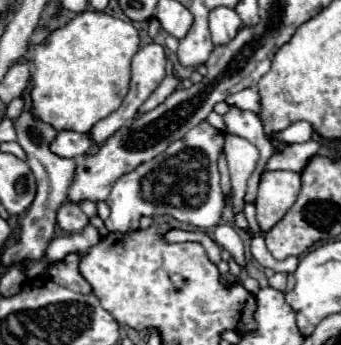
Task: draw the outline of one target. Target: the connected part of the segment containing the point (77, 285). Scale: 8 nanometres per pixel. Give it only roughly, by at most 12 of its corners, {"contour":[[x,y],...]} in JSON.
{"contour":[[67,254],[51,266],[51,280],[79,294],[91,294],[79,274],[79,258]]}

